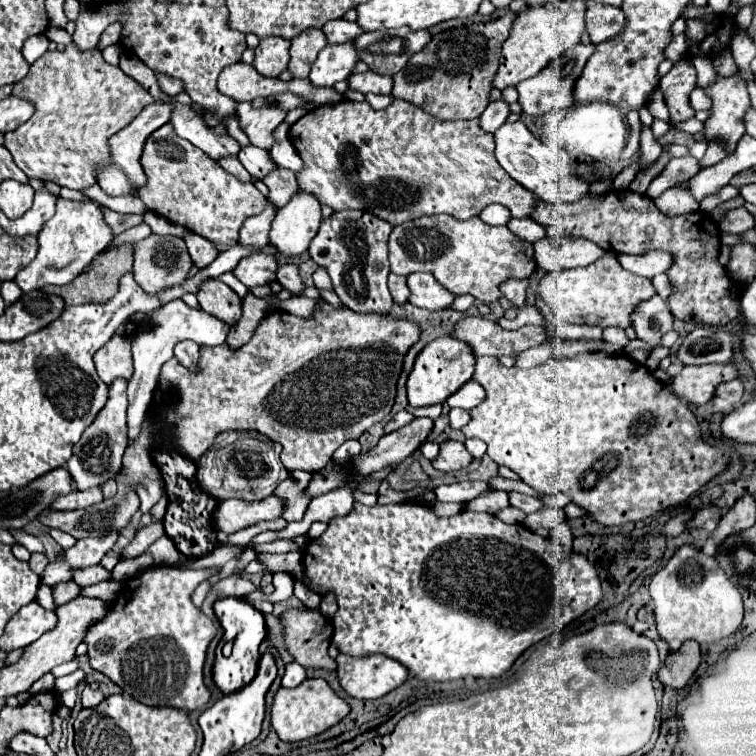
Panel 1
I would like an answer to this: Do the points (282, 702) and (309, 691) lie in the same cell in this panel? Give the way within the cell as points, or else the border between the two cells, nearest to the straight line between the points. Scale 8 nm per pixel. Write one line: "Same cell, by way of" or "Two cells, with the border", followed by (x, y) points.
Same cell, by way of (293, 693)

